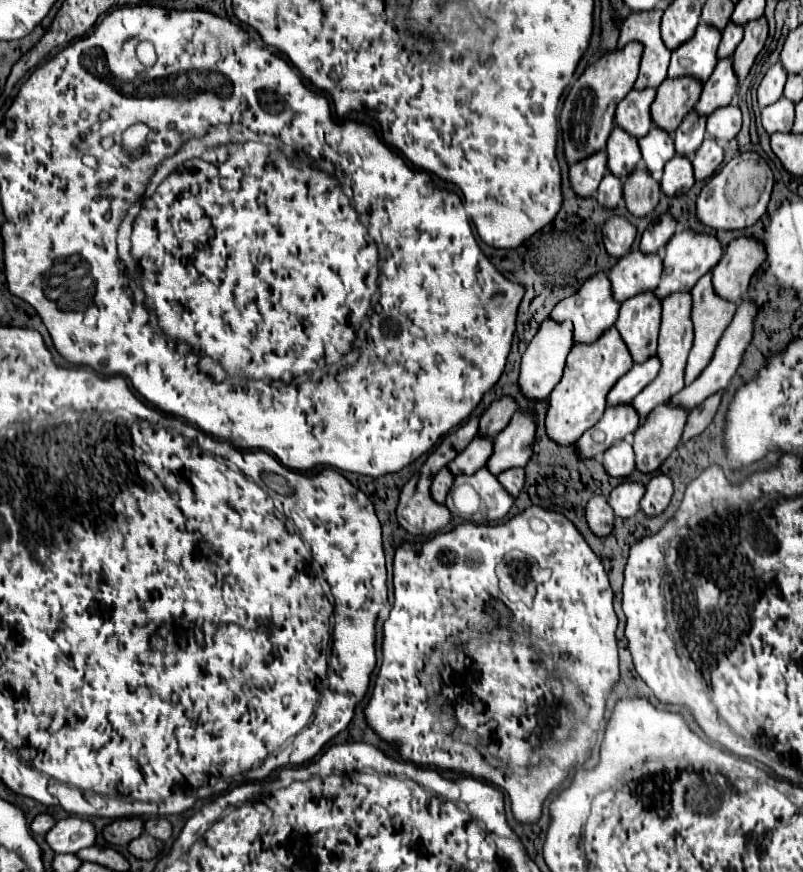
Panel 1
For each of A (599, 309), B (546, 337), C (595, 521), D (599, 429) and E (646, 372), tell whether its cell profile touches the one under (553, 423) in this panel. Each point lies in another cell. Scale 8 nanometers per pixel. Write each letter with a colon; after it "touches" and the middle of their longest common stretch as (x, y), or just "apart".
A: touches (594, 340)
B: touches (562, 372)
C: apart
D: touches (591, 426)
E: touches (614, 384)

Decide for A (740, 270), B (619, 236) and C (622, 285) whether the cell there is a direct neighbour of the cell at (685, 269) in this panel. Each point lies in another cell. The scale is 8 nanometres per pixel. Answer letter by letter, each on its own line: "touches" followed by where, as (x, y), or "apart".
A: touches (718, 262)
B: apart
C: touches (661, 272)

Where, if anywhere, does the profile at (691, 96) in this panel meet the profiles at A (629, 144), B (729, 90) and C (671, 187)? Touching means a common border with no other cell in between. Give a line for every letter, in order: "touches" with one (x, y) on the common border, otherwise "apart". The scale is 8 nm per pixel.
A: apart
B: touches (699, 97)
C: apart

